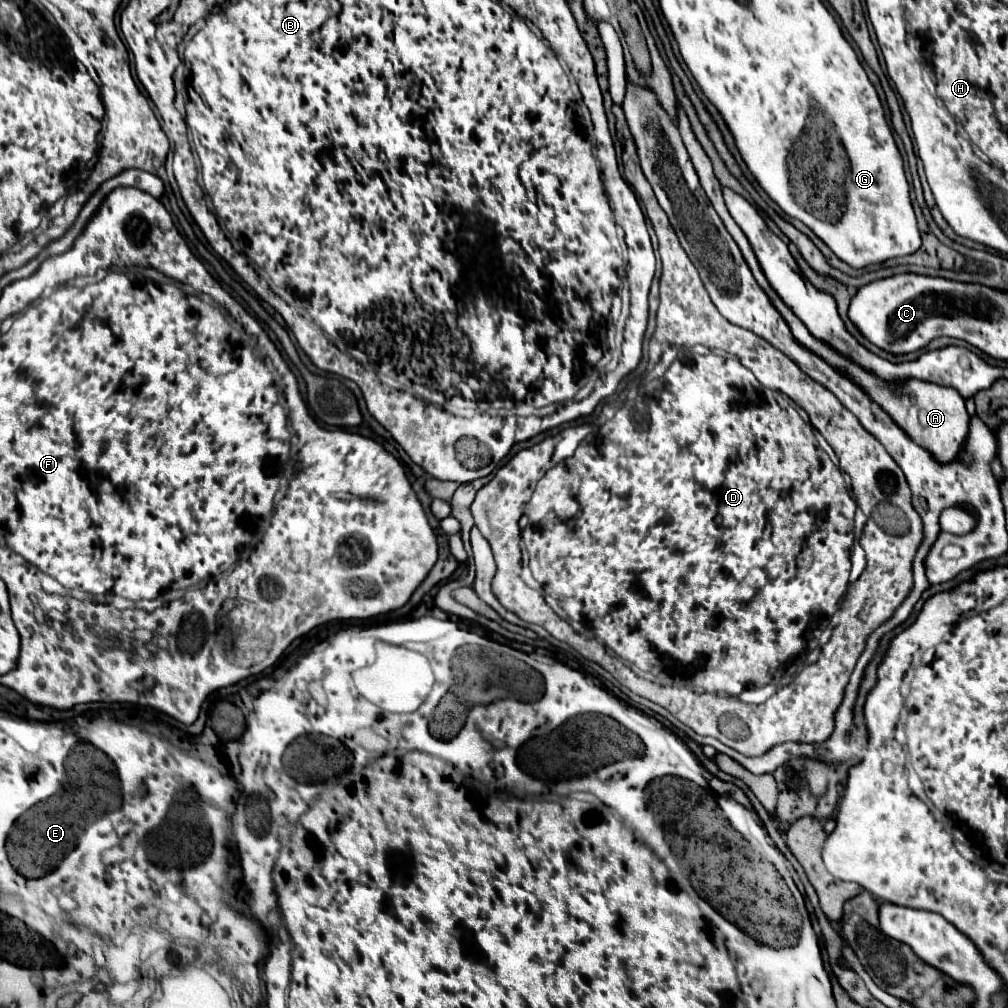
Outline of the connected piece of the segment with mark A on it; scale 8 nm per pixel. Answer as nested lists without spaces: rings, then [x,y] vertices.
[[[910,380],[902,390],[902,394],[892,396],[888,392],[888,398],[884,400],[884,412],[914,440],[918,446],[926,448],[934,460],[940,464],[954,462],[958,456],[962,442],[968,436],[968,424],[970,424],[970,414],[966,412],[962,396],[954,388],[944,388],[938,384],[930,382],[920,382],[920,380]]]

